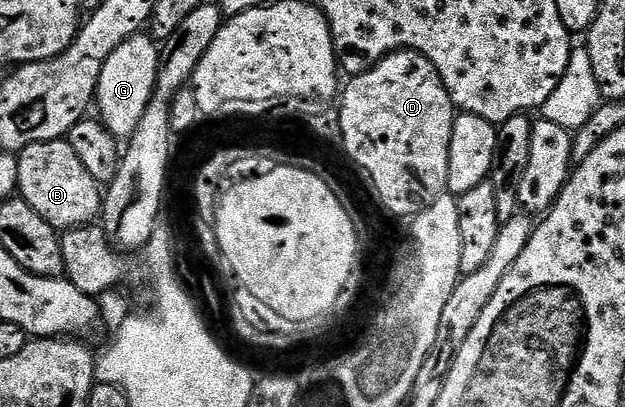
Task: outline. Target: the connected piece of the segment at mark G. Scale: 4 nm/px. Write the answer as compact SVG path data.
M145 32L132 34L123 40L123 44L119 44L119 48L115 48L115 52L111 52L111 56L107 56L103 72L99 72L95 106L101 109L100 121L118 140L128 140L139 120L143 120L143 112L147 112L147 104L157 83L157 71L162 63L163 54L158 43Z

